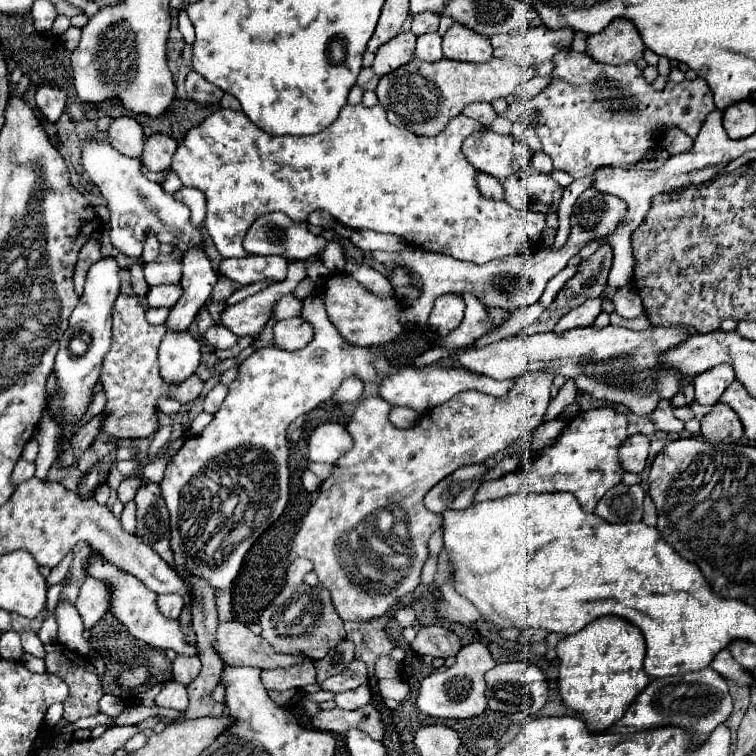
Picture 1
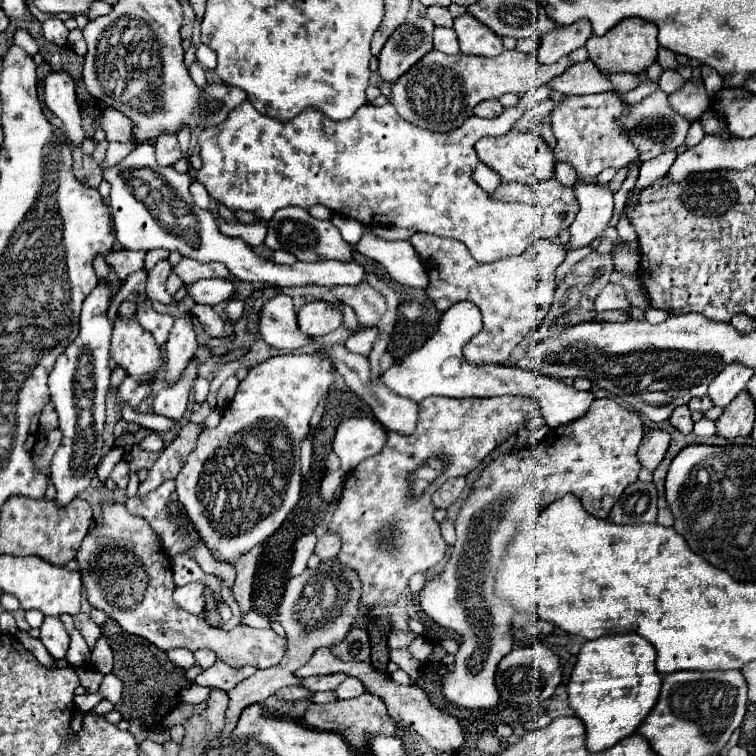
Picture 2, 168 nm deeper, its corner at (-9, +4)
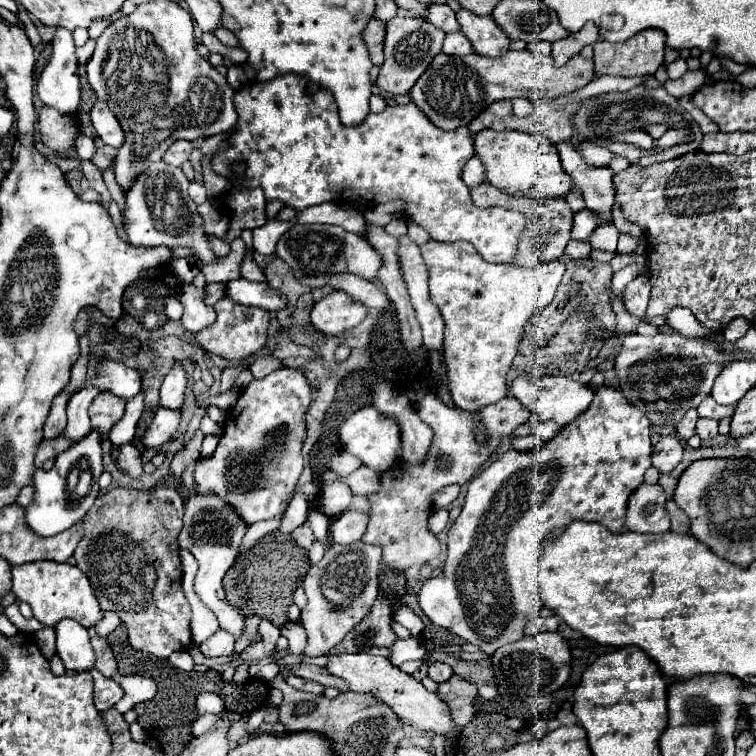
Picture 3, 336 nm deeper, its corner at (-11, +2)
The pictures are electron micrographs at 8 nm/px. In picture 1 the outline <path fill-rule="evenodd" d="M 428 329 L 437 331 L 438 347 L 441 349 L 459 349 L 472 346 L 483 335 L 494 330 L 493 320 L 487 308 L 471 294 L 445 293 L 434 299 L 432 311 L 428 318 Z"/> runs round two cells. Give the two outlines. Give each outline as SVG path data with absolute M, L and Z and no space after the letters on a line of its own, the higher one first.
M445 293L434 299L432 311L428 318L428 329L437 331L437 339L460 326L464 316L465 303L462 294Z
M462 293L462 297L466 308L461 324L454 331L438 339L437 345L441 349L459 349L472 346L472 343L476 343L483 335L494 330L493 320L485 305L471 294Z

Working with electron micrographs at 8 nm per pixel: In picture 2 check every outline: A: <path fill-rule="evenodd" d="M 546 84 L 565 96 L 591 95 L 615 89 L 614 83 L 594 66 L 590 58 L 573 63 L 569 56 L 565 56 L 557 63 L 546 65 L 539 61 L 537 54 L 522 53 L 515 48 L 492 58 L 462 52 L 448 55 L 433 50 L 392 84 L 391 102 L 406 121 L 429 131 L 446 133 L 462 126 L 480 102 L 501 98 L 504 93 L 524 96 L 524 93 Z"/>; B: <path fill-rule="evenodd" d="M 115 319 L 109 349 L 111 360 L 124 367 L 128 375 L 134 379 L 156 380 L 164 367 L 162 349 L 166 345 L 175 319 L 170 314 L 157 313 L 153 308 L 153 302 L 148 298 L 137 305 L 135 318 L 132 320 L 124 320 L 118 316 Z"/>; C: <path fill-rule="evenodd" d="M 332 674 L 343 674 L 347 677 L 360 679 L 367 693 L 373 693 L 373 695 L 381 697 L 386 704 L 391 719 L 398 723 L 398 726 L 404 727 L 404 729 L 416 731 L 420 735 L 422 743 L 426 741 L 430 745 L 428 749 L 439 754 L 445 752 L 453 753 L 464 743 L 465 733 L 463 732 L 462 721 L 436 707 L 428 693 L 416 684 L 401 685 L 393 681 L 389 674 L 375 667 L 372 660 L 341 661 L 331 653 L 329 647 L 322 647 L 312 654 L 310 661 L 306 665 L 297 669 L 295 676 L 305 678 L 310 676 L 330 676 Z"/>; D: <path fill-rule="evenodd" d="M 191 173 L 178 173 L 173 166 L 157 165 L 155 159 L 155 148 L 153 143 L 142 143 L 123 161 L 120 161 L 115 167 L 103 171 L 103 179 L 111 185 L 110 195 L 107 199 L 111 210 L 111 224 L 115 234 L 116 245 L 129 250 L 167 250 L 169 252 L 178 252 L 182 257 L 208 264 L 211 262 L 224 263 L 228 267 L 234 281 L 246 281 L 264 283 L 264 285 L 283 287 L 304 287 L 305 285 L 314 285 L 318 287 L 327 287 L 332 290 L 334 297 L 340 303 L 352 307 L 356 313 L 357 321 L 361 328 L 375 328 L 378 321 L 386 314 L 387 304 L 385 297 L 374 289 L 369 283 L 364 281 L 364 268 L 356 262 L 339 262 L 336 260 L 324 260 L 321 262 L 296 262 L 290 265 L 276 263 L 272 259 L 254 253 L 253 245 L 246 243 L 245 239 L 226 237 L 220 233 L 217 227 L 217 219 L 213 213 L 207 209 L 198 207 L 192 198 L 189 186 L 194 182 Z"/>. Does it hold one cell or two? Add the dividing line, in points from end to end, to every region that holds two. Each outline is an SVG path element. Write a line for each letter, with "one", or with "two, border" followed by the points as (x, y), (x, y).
A: two, border (575, 65), (560, 74), (546, 83)
B: two, border (136, 317), (137, 322), (162, 348)
C: one
D: two, border (363, 281), (356, 285), (336, 285), (330, 289)

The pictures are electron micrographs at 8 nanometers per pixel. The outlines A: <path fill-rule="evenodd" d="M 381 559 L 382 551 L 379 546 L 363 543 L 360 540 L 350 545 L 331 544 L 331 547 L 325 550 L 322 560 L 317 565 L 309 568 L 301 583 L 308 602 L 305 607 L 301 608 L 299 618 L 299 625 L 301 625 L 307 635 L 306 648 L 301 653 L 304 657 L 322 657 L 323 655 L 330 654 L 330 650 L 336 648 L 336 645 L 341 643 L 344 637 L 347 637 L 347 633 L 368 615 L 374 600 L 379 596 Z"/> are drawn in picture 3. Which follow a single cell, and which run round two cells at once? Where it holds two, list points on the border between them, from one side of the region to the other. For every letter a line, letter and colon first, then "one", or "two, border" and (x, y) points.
A: one

